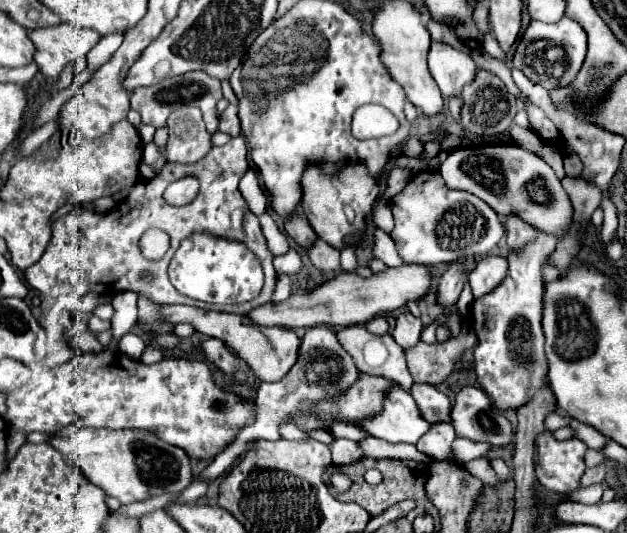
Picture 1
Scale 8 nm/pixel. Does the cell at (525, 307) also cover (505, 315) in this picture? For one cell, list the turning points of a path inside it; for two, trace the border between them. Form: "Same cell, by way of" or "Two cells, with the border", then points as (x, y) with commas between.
Same cell, by way of (515, 308)

